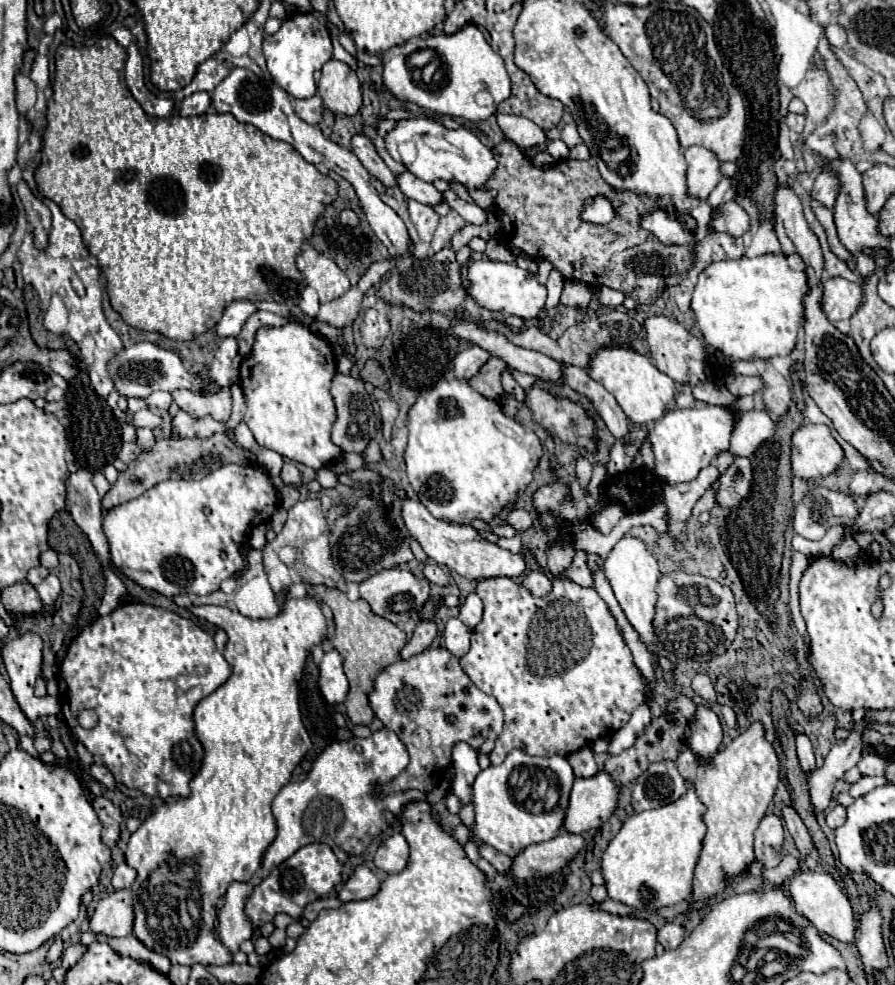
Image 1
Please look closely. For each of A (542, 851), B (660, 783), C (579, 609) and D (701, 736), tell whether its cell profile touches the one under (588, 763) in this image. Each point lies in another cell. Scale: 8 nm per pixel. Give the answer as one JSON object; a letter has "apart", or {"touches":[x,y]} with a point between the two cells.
{"A":"apart","B":"apart","C":{"touches":[578,749]},"D":"apart"}

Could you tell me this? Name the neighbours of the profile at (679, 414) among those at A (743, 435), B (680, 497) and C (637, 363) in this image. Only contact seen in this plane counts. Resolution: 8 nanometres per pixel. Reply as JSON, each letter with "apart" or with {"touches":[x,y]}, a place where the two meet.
{"A":{"touches":[732,431]},"B":{"touches":[693,478]},"C":{"touches":[662,417]}}

